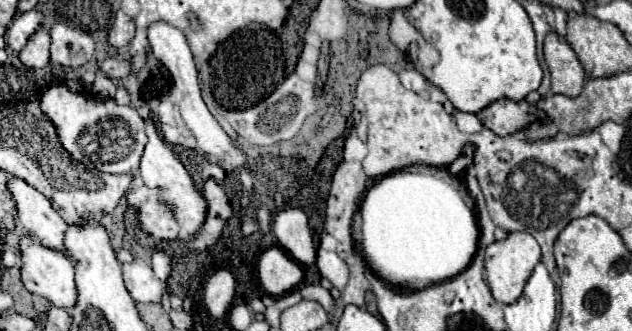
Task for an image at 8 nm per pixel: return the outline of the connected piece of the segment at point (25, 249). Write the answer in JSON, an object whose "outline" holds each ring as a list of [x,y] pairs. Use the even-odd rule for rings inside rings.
{"outline":[[[28,237],[20,241],[20,249],[22,249],[22,283],[30,293],[38,293],[42,297],[46,297],[54,307],[62,307],[62,309],[72,309],[76,303],[76,287],[74,287],[74,263],[58,251],[46,249],[40,243],[36,243],[36,239]]]}

